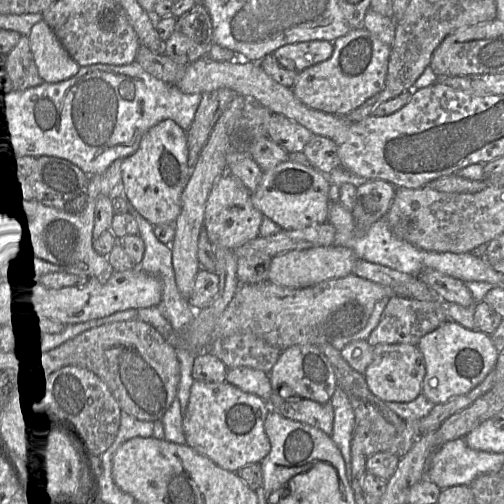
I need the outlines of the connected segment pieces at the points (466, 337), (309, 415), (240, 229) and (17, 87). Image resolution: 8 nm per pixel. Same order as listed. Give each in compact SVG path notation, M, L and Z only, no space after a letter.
M450 320L423 336L417 347L424 357L426 368L422 393L435 404L444 404L470 392L494 369L499 356L490 335Z
M276 390L271 393L268 404L285 418L317 428L329 436L332 434L334 410L330 401L321 404L286 390Z
M225 173L215 182L205 205L203 224L211 244L234 250L260 237L263 219L263 214L251 202L251 192L239 180Z
M21 36L1 66L8 75L10 91L23 91L44 82L38 73L28 36Z

